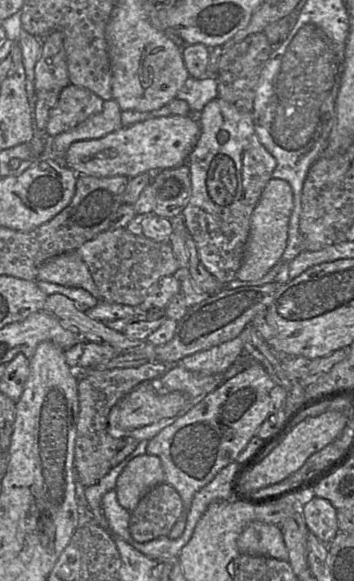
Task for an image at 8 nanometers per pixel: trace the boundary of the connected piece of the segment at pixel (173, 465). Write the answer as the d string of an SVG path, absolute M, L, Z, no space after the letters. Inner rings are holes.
M255 362L244 371L223 382L184 416L165 427L148 441L146 452L158 456L165 482L173 486L183 502L183 512L168 537L179 538L197 491L210 483L216 474L236 461L264 420L284 407L288 391L276 384L265 368Z

